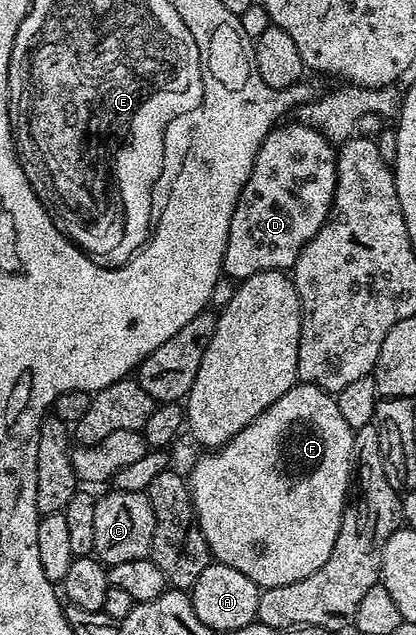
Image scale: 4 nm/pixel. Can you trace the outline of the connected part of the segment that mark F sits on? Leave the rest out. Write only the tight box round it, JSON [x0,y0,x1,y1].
[189,381,353,589]

